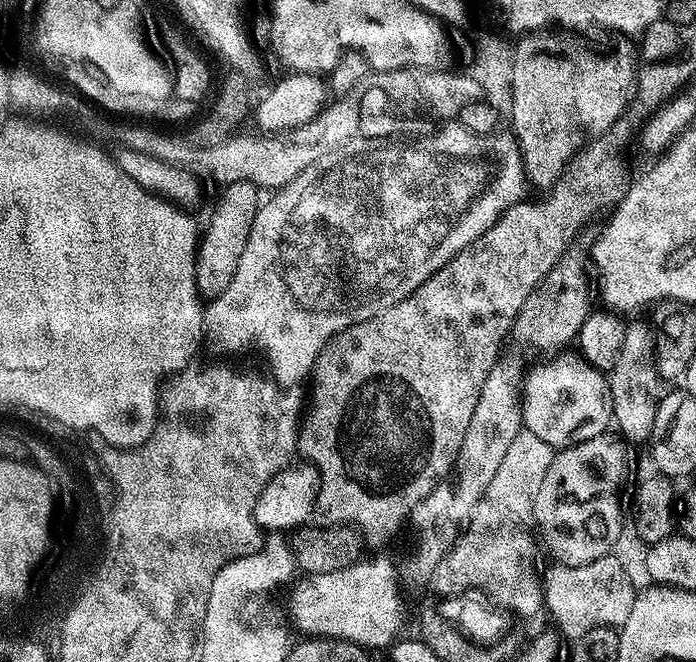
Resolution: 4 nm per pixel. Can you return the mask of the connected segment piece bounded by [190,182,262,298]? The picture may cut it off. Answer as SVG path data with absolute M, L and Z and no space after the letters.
M230 182L219 189L216 201L208 212L208 221L200 232L200 241L195 241L196 265L191 265L190 276L196 279L195 291L201 297L217 296L226 286L230 286L230 278L234 278L234 270L238 266L238 258L242 254L242 246L246 244L248 231L256 216L256 209L262 196L256 185L250 182Z

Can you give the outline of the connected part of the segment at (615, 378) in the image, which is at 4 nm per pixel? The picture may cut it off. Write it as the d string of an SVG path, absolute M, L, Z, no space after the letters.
M636 320L633 324L630 322L624 324L624 337L622 346L618 350L618 356L614 358L614 366L607 369L606 372L606 400L610 405L610 420L614 425L615 431L629 445L643 445L647 441L648 435L652 432L654 426L654 414L656 413L656 400L652 396L652 380L654 381L654 357L652 355L652 329L647 323Z

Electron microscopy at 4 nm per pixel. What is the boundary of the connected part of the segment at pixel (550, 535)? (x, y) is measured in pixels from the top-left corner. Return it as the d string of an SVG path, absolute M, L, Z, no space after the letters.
M611 435L595 436L581 444L572 444L569 448L559 449L553 455L545 477L538 486L537 494L533 499L531 519L536 522L535 531L538 536L540 531L549 554L553 556L551 559L557 564L578 566L609 555L615 549L612 547L615 546L616 539L624 528L619 492L624 484L625 445L615 435L612 435L613 437Z

